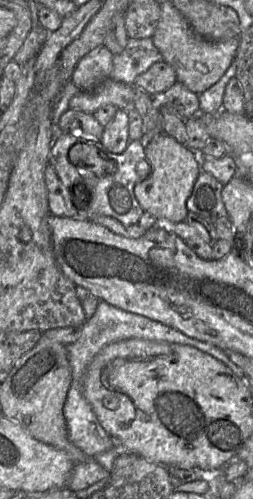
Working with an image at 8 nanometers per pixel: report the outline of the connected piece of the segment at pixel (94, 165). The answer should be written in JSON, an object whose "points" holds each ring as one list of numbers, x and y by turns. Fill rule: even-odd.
{"points":[[86,144,73,145,69,150,68,158,73,165,85,168,99,177,112,174,116,170,114,160,98,148]]}

